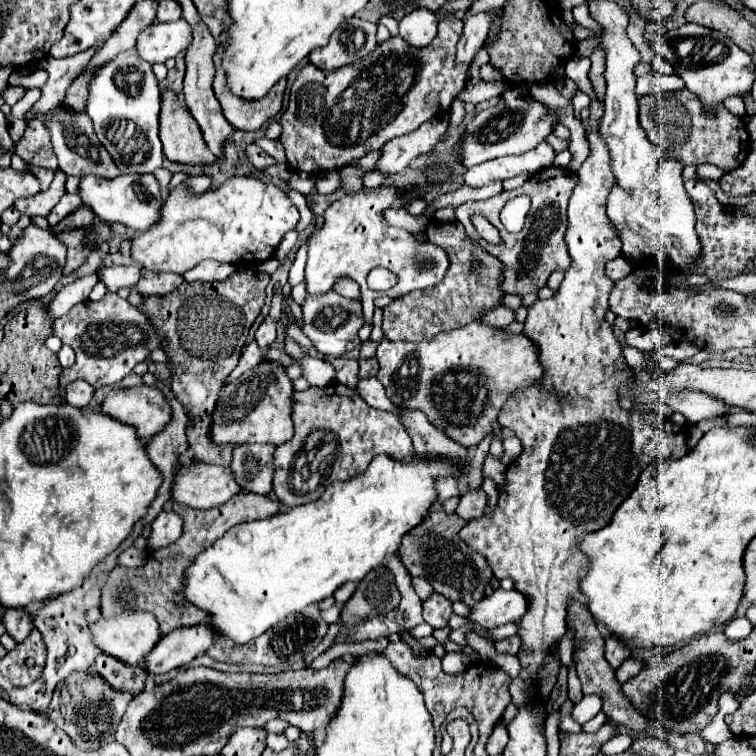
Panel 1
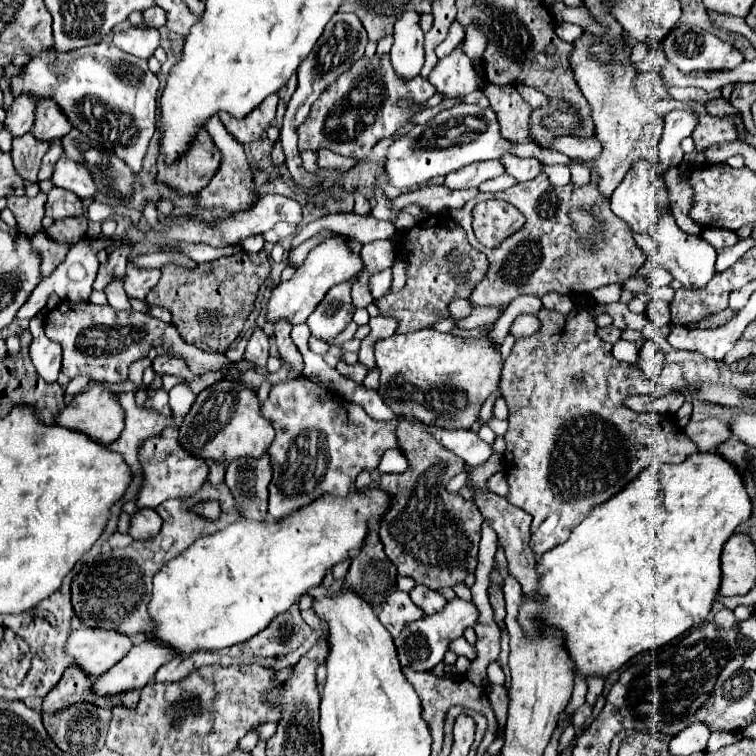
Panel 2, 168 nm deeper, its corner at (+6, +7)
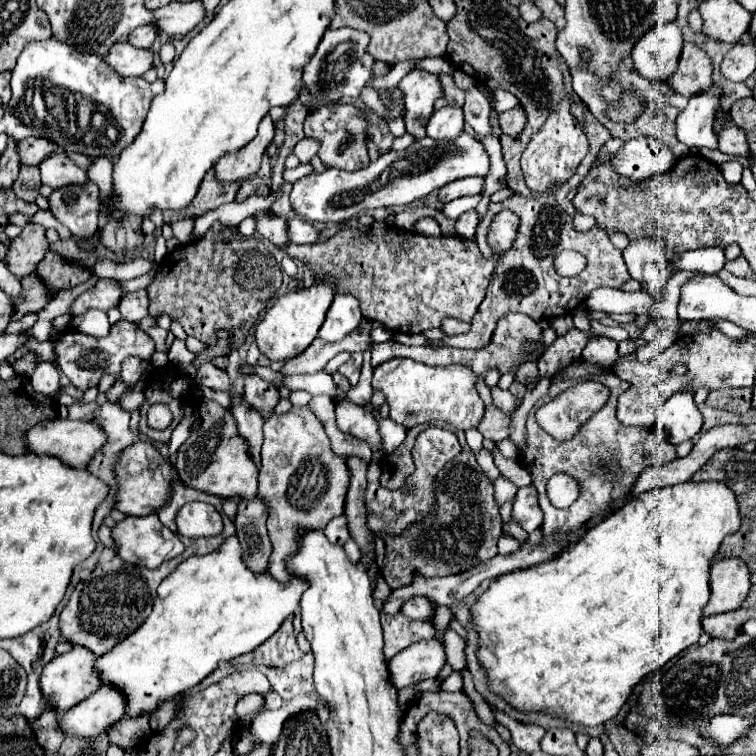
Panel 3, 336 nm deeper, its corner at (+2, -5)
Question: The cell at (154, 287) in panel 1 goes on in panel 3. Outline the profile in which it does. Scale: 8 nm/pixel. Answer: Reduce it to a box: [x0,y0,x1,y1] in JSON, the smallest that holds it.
[118,290,148,322]

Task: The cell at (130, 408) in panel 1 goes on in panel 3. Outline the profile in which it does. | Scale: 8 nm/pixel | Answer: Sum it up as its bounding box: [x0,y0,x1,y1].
[28,418,106,468]

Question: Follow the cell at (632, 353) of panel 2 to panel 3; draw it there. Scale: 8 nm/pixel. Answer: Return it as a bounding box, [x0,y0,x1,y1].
[582,336,618,368]

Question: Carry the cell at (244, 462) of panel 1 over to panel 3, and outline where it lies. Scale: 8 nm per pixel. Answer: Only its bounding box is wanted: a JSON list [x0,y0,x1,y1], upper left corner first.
[236,498,272,570]

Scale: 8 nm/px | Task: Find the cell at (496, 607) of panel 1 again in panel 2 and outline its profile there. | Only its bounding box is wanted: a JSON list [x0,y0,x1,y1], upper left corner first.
[394,598,478,672]

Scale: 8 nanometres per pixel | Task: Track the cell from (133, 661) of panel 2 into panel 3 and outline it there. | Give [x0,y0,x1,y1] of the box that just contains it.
[60,684,128,736]

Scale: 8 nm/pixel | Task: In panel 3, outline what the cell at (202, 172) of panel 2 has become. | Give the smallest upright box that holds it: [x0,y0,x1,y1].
[164,168,240,224]

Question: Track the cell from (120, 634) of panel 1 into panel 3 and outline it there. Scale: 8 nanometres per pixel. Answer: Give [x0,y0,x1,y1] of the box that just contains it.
[40,644,102,712]

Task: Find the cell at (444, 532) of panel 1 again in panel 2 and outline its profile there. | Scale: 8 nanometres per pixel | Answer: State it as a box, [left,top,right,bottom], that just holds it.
[368,420,484,590]

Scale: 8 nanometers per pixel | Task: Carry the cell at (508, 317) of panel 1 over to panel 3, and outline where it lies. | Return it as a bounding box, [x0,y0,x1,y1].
[442,318,470,336]

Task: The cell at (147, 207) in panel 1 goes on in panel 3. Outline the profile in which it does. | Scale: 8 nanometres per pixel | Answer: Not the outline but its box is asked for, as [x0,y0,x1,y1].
[40,152,88,188]

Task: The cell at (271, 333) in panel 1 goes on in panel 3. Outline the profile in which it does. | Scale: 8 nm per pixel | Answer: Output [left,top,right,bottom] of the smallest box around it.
[244,374,280,418]

